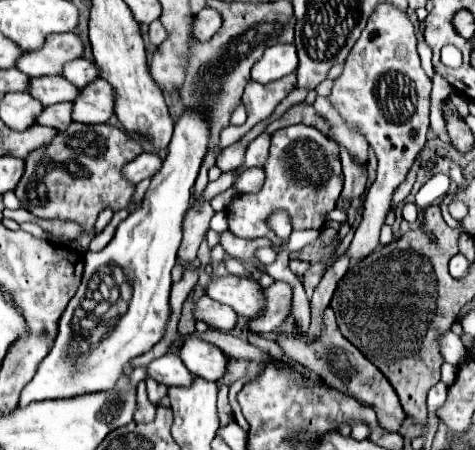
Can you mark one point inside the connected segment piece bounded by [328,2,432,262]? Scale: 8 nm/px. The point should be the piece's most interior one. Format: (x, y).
(383, 92)

